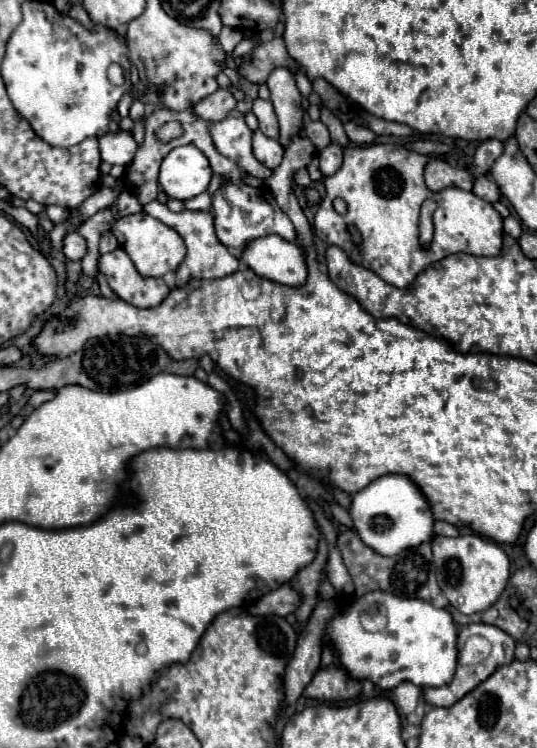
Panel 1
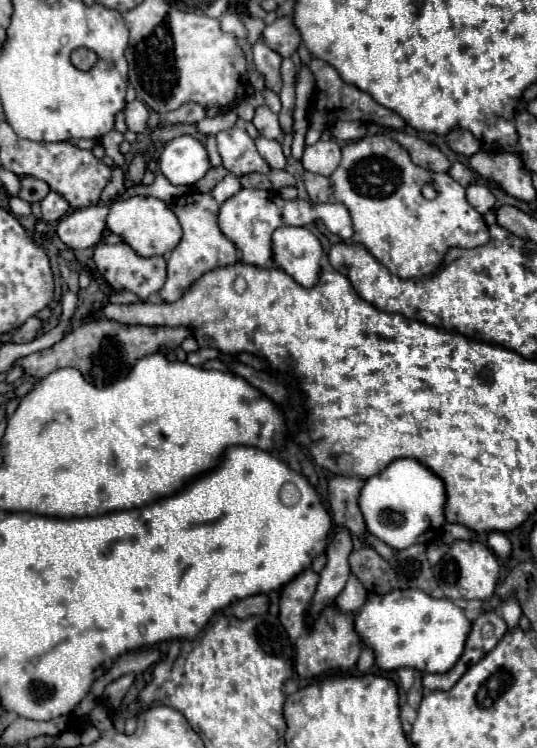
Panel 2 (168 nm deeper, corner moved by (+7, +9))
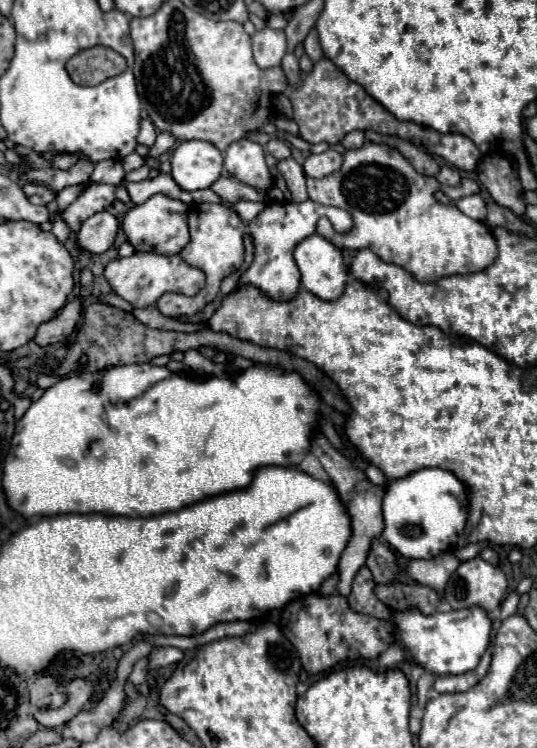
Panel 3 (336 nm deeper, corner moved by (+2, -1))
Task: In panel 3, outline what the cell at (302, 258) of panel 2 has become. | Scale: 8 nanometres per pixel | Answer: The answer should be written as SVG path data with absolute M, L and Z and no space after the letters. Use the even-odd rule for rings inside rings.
M311 234L295 248L301 284L323 300L337 300L347 286L349 268L343 252L327 238Z

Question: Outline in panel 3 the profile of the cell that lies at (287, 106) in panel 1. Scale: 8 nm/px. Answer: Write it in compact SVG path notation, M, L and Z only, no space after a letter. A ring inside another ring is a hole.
M265 26L263 30L257 30L253 34L253 56L257 66L261 68L279 66L285 52L287 52L287 44L283 30L273 30Z

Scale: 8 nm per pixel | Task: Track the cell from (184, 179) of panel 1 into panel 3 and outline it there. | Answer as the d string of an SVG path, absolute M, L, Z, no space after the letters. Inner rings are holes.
M205 140L179 142L171 154L173 180L183 190L209 188L223 172L223 154Z

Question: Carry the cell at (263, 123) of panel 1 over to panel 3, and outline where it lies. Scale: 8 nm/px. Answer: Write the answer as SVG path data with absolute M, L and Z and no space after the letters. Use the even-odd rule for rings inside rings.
M271 138L271 140L267 142L267 152L269 152L271 156L275 156L277 160L285 160L285 158L291 156L289 144L287 144L285 140L281 140L281 138Z

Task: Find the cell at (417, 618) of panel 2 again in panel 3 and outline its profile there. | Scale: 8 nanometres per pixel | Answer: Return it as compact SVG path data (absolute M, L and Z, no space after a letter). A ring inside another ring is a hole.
M463 608L463 610L451 610L451 612L437 612L433 616L423 616L419 610L407 610L407 612L395 612L393 622L397 624L397 630L401 630L401 646L405 646L413 660L423 666L425 670L441 676L441 674L463 674L473 670L483 652L491 644L491 630L493 620L489 614L479 608Z

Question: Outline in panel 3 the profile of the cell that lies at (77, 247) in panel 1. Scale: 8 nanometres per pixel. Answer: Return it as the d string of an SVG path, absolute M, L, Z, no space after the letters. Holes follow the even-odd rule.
M103 210L87 218L77 234L77 242L83 250L91 254L103 254L115 244L117 220L111 212Z

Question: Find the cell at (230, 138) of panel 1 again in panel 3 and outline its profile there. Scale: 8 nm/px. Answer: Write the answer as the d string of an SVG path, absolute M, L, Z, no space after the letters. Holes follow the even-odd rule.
M241 138L227 148L225 170L233 178L247 186L253 186L255 190L265 192L273 186L273 176L267 168L263 146L253 140Z

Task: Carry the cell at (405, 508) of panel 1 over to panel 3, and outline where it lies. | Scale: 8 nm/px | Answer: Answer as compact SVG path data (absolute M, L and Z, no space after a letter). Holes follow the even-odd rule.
M441 468L417 470L405 478L393 480L383 496L385 530L381 538L405 558L431 560L445 554L457 544L465 530L469 516L467 494L467 486L453 472Z

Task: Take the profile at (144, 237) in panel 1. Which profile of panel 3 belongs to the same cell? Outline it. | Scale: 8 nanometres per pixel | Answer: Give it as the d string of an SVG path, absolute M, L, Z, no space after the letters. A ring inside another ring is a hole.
M155 194L141 206L133 206L123 218L123 230L135 250L157 252L157 254L179 254L189 242L187 228L187 210L189 206L181 200L169 198L165 194Z

